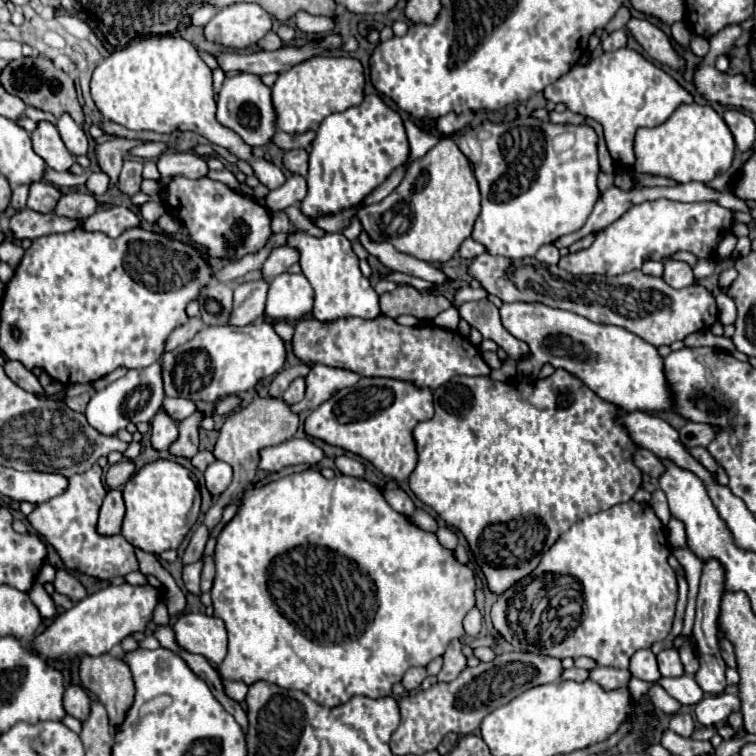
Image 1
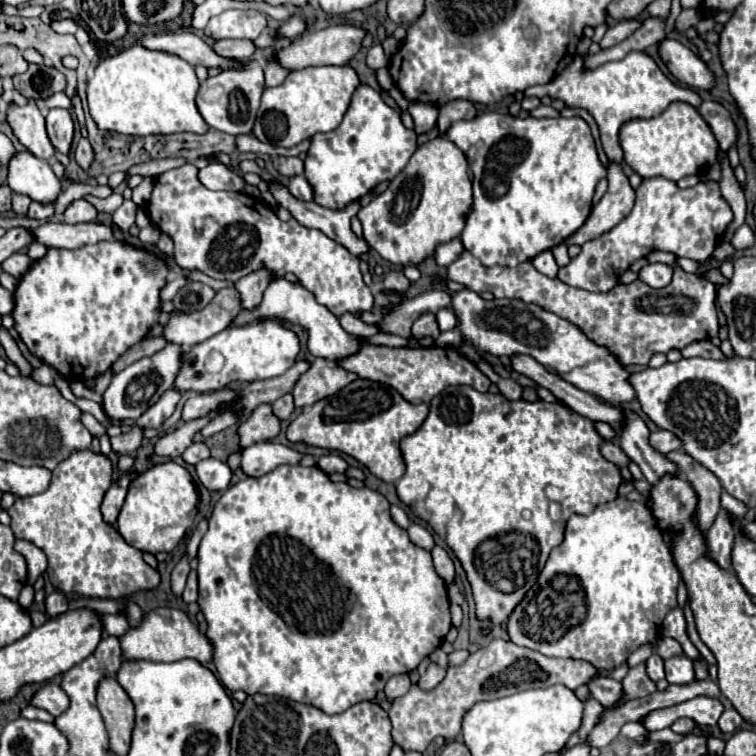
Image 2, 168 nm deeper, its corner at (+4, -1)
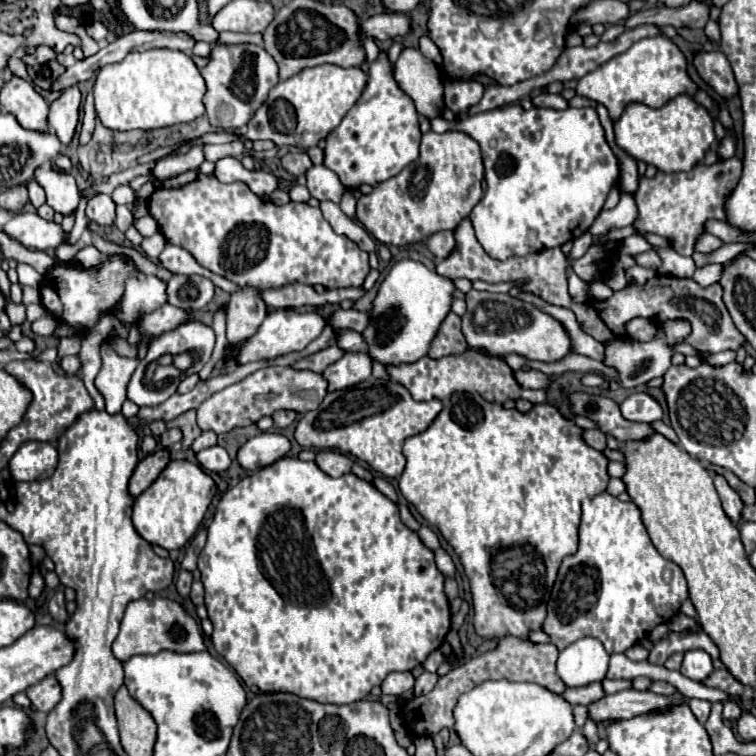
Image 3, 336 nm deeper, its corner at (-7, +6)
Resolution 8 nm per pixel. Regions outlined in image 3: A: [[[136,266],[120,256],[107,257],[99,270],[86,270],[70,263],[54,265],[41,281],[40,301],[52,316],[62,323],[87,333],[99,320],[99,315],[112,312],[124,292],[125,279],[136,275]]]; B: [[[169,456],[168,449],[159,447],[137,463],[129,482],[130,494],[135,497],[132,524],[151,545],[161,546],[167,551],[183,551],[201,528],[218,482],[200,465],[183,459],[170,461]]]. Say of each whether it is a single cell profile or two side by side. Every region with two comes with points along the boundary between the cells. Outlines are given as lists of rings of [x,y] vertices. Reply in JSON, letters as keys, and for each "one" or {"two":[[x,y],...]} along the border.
{"A":"one","B":{"two":[[169,460],[156,478],[135,497]]}}

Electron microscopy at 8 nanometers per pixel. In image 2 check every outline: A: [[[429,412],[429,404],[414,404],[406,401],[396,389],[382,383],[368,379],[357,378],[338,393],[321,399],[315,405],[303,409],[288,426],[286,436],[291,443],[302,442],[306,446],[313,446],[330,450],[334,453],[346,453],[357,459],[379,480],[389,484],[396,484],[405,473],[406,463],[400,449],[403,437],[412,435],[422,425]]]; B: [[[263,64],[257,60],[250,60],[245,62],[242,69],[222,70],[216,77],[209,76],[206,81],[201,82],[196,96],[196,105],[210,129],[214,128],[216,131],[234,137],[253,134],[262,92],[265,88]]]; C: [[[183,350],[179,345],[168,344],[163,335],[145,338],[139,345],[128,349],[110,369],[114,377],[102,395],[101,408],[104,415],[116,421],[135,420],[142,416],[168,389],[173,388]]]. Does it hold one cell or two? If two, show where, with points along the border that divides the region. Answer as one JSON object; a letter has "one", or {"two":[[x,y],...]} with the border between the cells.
{"A":"one","B":"one","C":{"two":[[169,344],[166,344],[149,356],[138,358],[113,375]]}}

